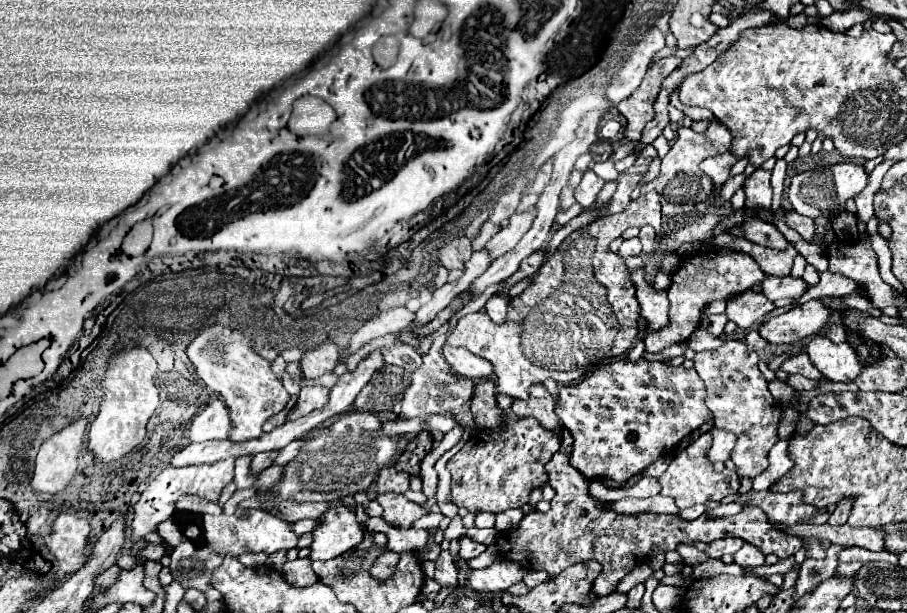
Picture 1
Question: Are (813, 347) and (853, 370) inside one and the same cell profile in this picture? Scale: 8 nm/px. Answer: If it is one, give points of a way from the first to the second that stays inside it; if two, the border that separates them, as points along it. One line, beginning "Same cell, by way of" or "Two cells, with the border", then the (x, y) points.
Same cell, by way of (840, 372)

